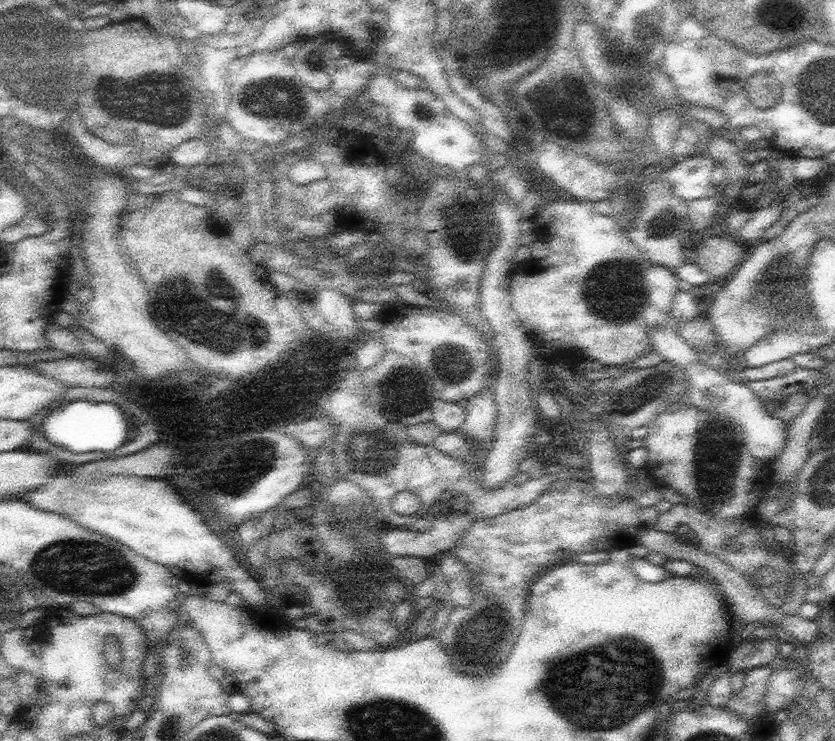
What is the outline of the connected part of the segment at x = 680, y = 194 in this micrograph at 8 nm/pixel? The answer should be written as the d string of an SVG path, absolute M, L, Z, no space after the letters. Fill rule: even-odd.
M689 157L662 172L660 179L670 181L674 187L674 196L686 203L700 198L710 198L716 194L720 196L720 202L724 202L725 191L720 191L720 186L713 186L710 182L715 167L715 161L711 157Z

